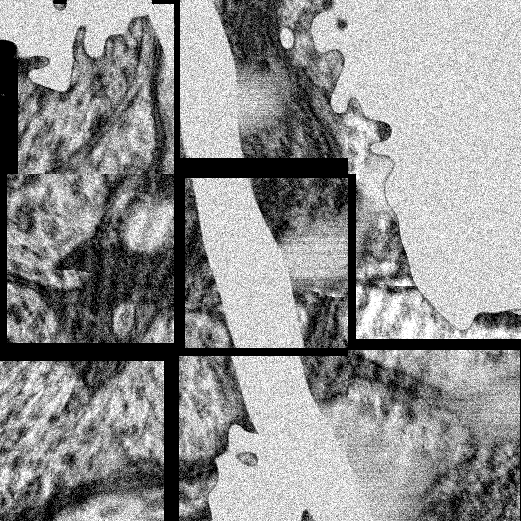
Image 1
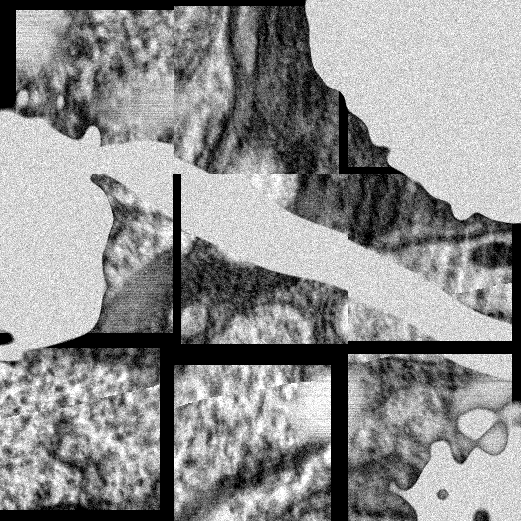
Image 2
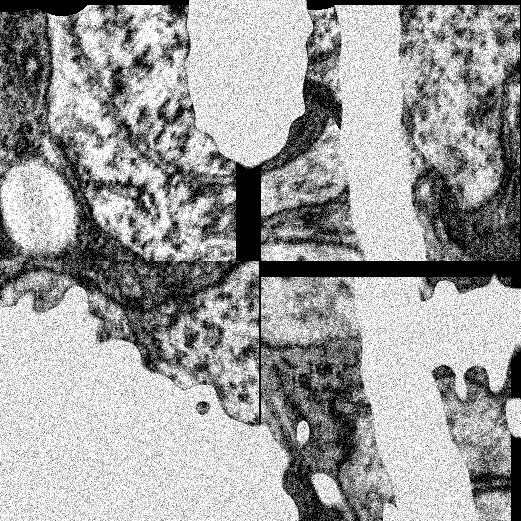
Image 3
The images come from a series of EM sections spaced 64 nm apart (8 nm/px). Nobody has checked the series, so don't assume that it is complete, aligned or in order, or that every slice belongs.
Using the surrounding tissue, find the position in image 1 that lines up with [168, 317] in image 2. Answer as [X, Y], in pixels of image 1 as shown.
[114, 319]

